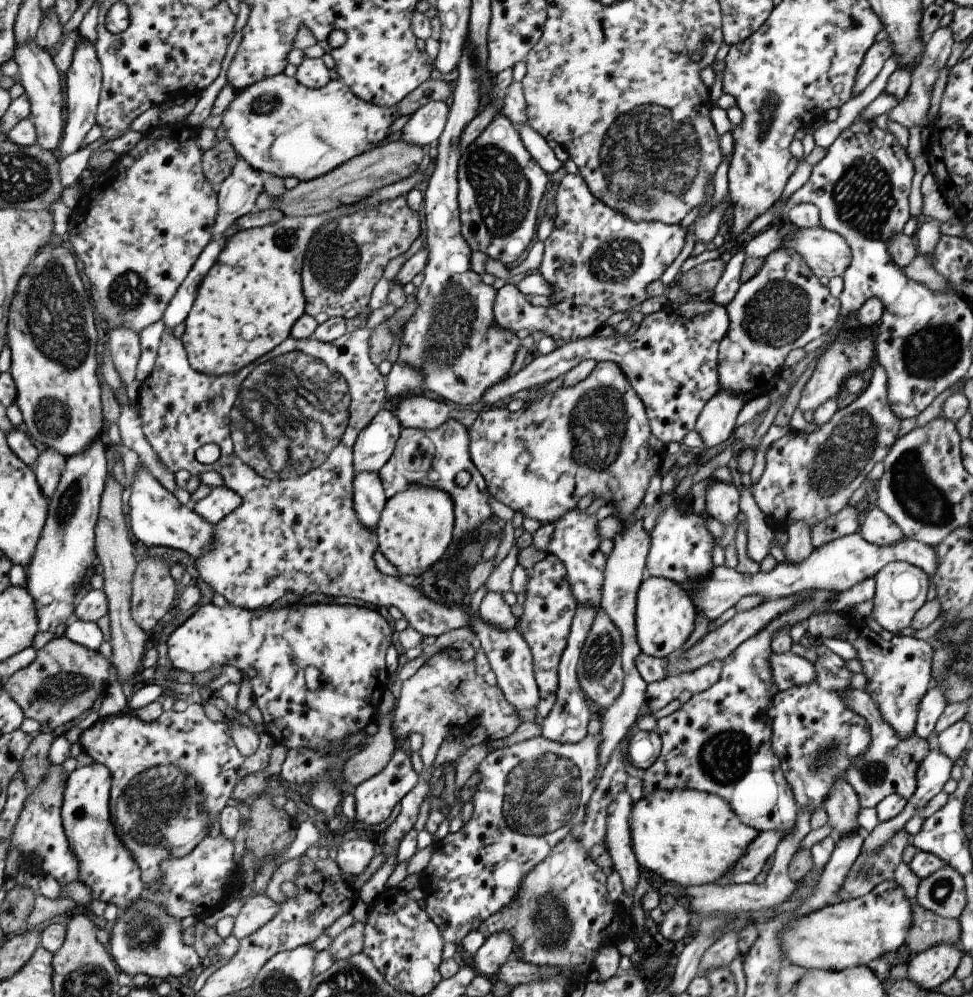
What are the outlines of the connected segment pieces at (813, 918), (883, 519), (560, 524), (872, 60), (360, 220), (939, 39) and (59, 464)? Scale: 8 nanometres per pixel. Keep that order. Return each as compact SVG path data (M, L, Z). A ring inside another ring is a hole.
M894 879L878 884L869 894L856 899L826 906L802 919L795 919L780 935L783 956L787 962L806 969L842 971L859 965L867 966L872 960L897 951L905 944L913 922L914 902L909 899Z
M870 507L859 530L864 540L880 547L898 543L904 538L901 529L881 509L874 507Z
M574 506L569 512L566 512L556 523L554 523L554 534L550 538L547 553L558 558L558 561L564 566L567 571L567 580L571 587L572 597L577 601L578 605L589 605L594 609L601 607L602 588L605 582L605 565L607 556L600 552L600 543L603 540L599 534L599 520L595 518L595 514L588 514L585 509L577 509Z
M887 39L881 42L874 42L874 45L867 51L861 68L858 68L858 73L854 80L852 97L861 94L874 82L885 66L886 60L893 56L892 50L892 46Z
M400 196L398 199L382 202L378 207L355 209L354 213L347 216L335 217L328 222L311 239L308 252L301 271L303 281L303 294L306 298L305 313L315 317L317 314L326 313L328 317L344 317L351 308L362 311L369 305L372 290L383 278L386 265L397 256L405 254L412 243L424 235L422 215L413 212L407 204L407 198Z
M942 23L941 26L932 34L932 38L925 42L925 52L920 65L911 72L911 86L906 97L894 106L887 114L889 121L897 122L902 126L910 129L915 125L927 126L927 114L930 104L930 93L933 86L940 76L941 70L946 66L954 48L954 38L949 23Z
M50 448L40 452L37 458L34 476L37 479L43 496L50 500L60 483L67 460L61 453L55 452Z

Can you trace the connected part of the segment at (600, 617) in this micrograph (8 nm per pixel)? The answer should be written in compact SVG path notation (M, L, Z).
M600 608L588 632L586 642L582 646L580 663L577 667L577 676L586 697L588 699L591 698L599 707L605 708L605 710L618 699L620 692L623 690L622 650L623 641L621 633Z

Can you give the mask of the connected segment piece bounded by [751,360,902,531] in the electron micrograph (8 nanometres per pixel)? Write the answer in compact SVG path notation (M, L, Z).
M876 360L870 366L866 384L862 394L850 406L838 410L831 420L816 432L808 435L791 430L769 446L766 469L760 480L752 484L751 494L774 531L787 530L789 525L800 520L812 528L829 515L841 512L860 484L867 482L866 477L874 466L885 460L890 448L897 442L902 420L890 407L888 376Z

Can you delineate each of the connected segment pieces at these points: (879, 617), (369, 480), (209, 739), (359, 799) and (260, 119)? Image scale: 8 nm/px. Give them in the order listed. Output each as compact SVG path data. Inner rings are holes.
M895 561L882 568L875 578L874 618L883 629L898 635L904 628L910 627L916 612L928 601L930 578L912 564Z
M356 473L353 479L353 508L359 522L375 534L387 502L377 473Z
M192 704L184 710L184 712L174 712L172 709L163 714L153 722L143 722L134 715L134 711L126 712L121 711L112 716L102 717L88 730L84 730L80 736L79 743L83 747L83 751L92 757L96 763L104 764L111 773L111 790L109 793L109 802L111 803L111 818L113 820L114 831L117 834L117 838L122 842L122 845L131 853L133 860L136 862L138 869L142 872L148 870L148 868L156 868L161 862L163 862L170 854L175 858L181 858L187 856L198 847L198 844L208 835L210 831L210 822L214 823L218 821L220 812L229 804L232 803L231 795L233 794L233 788L238 785L248 774L256 773L258 771L264 771L270 762L270 754L272 748L275 747L276 742L274 738L267 732L267 729L262 725L256 725L256 731L259 734L259 746L256 752L251 756L242 756L242 754L236 749L234 742L231 738L229 730L230 726L227 721L225 722L212 722L208 716L206 716L203 710L203 704Z
M396 749L390 763L373 778L362 782L354 792L356 821L368 826L377 826L378 829L387 824L395 806L400 803L408 792L411 792L418 783L418 775L414 771L411 758L406 749Z
M281 73L238 90L235 100L222 114L221 125L226 129L231 148L253 170L282 179L295 177L299 181L310 181L377 147L376 144L392 133L392 123L399 117L397 106L387 108L365 102L357 98L342 80L331 80L324 87L310 89L297 82L295 77L289 78Z

